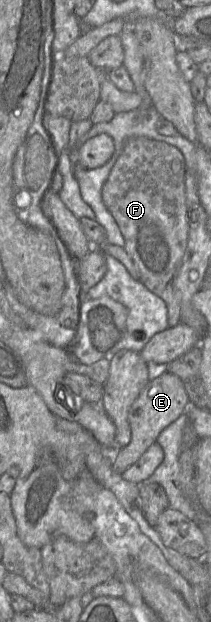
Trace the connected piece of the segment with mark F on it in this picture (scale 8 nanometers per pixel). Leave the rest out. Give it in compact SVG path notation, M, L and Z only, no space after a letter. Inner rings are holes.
M132 137L126 142L102 188L103 202L125 239L124 249L140 272L139 281L166 303L169 327L181 322L175 279L189 234L185 172L185 158L177 147L147 137Z

